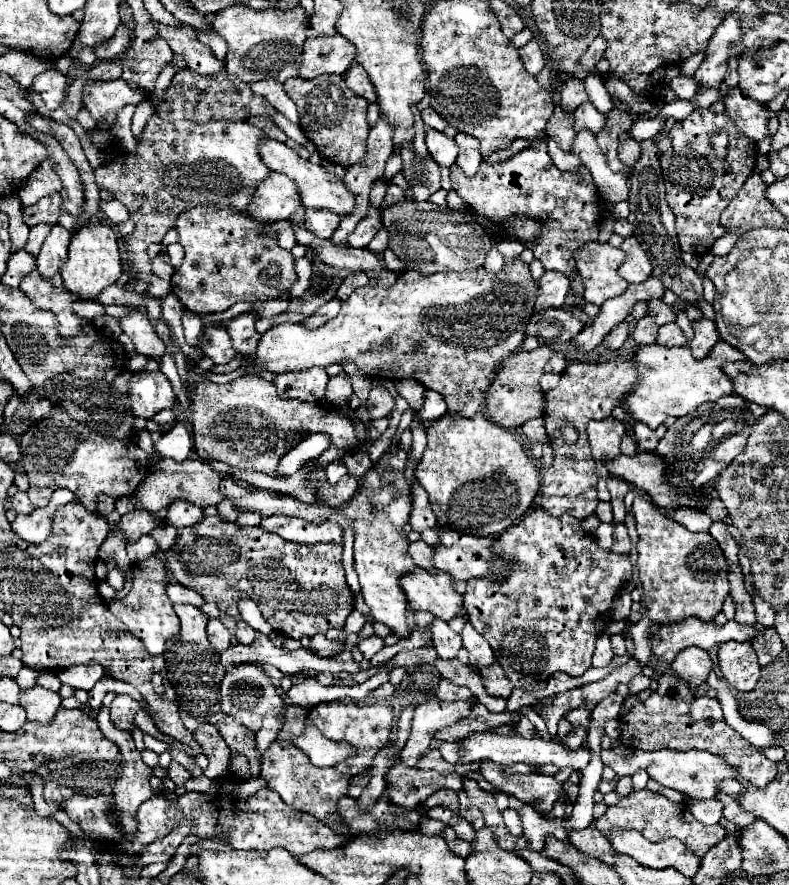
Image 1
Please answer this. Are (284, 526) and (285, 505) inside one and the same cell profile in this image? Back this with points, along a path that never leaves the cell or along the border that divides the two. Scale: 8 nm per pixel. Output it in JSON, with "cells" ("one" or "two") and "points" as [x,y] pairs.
{"cells":"two","points":[[264,516],[269,517],[272,515],[289,515],[292,517],[306,519],[307,522],[312,523],[323,523],[325,522],[325,520],[327,520]]}

